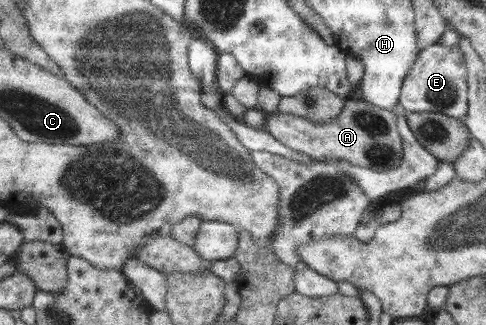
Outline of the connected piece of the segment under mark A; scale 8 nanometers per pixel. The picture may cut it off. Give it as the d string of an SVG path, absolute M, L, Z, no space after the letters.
M347 97L341 112L331 122L313 122L309 118L291 113L273 112L265 115L263 128L279 142L315 160L333 157L368 167L374 173L397 167L402 160L403 145L397 129L397 115L365 100Z

